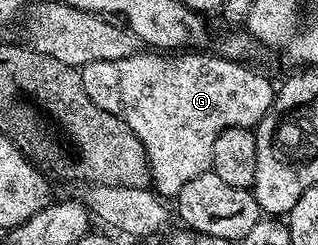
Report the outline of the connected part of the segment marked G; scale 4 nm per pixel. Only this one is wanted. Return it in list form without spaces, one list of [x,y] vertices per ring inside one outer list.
[[[138,50],[134,56],[127,58],[117,58],[115,62],[91,62],[87,66],[83,66],[79,71],[81,73],[81,85],[87,94],[87,98],[91,98],[91,102],[95,102],[95,106],[99,106],[103,110],[107,110],[111,114],[120,116],[127,122],[127,126],[131,126],[131,130],[139,138],[139,142],[143,144],[143,150],[147,154],[147,162],[149,163],[149,179],[151,188],[157,196],[161,198],[175,198],[179,194],[179,190],[183,190],[183,186],[187,186],[187,182],[191,182],[191,178],[199,178],[199,174],[210,171],[213,167],[213,147],[215,146],[215,138],[219,138],[219,134],[228,128],[247,128],[252,129],[260,124],[269,109],[273,107],[273,98],[275,95],[275,84],[272,84],[265,76],[260,76],[257,72],[252,72],[248,68],[248,63],[228,60],[223,55],[214,54],[214,56],[185,56],[189,54],[177,54],[172,60],[172,55],[158,54],[153,50]]]

